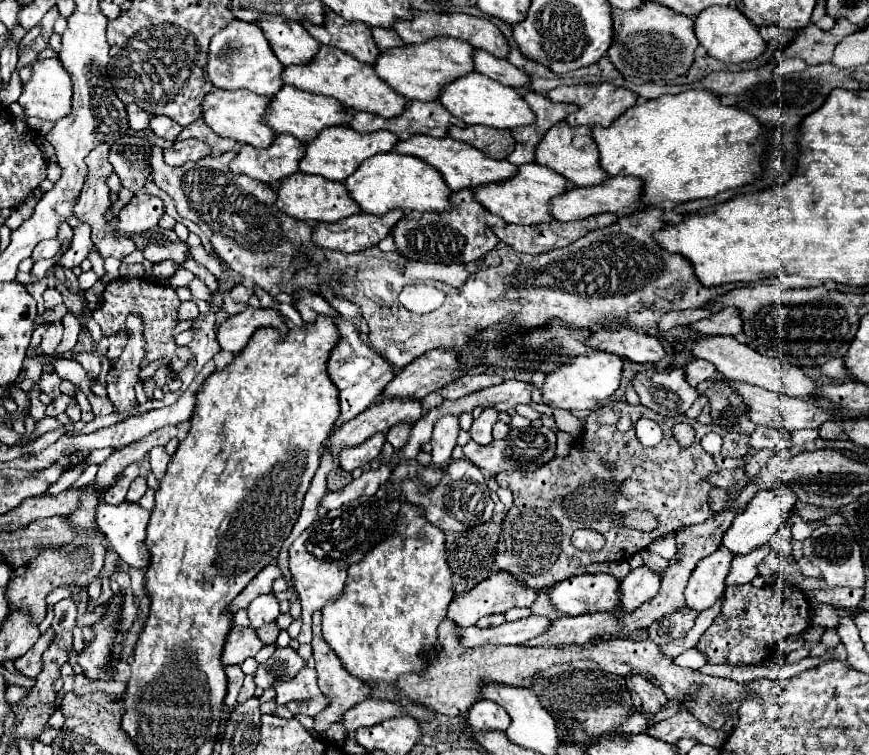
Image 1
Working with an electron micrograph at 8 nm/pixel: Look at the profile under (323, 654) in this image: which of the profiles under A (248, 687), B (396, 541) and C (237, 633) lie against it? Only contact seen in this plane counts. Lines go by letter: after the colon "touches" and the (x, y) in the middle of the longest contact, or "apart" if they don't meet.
A: apart
B: touches (337, 654)
C: apart

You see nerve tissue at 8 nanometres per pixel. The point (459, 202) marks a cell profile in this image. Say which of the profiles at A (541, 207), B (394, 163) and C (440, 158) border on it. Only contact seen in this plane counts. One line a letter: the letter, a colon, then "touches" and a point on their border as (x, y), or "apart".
A: touches (487, 208)
B: touches (435, 211)
C: touches (463, 188)

